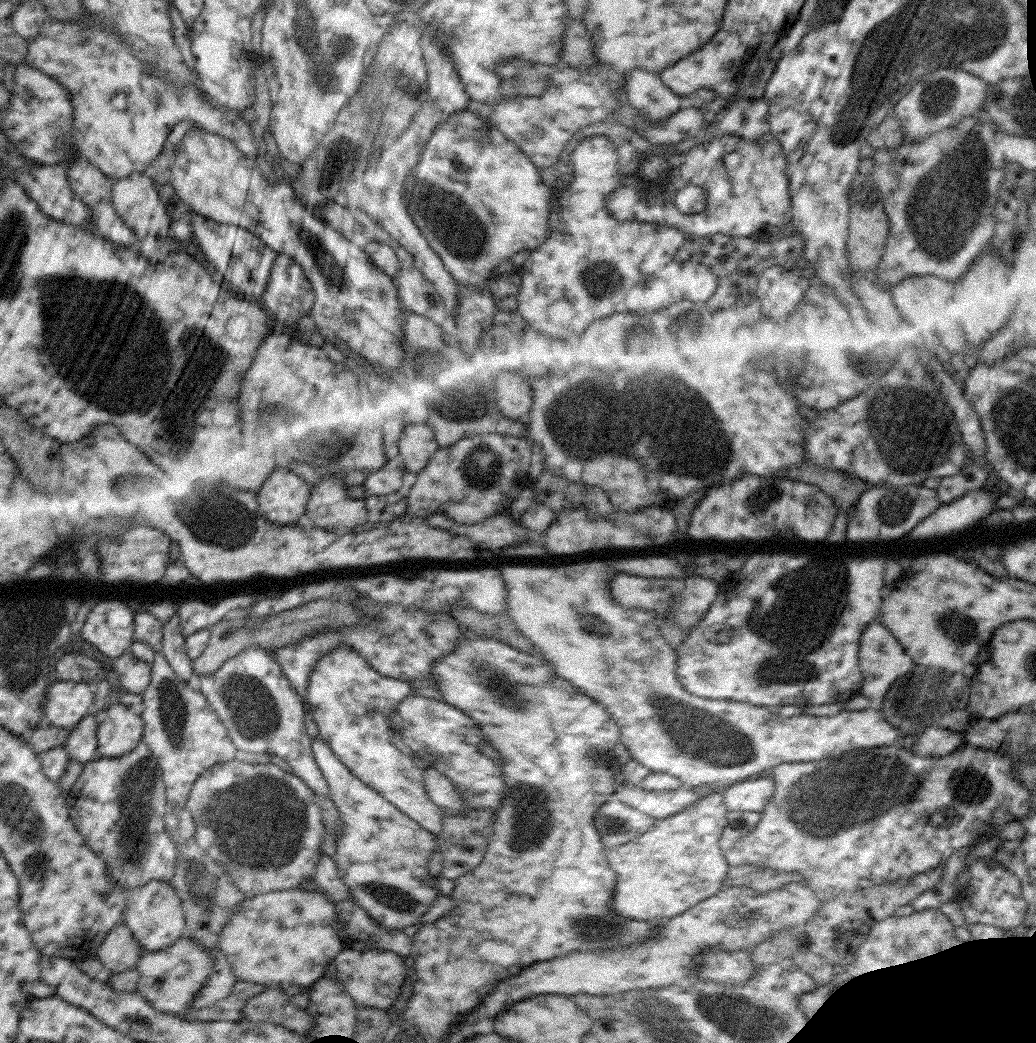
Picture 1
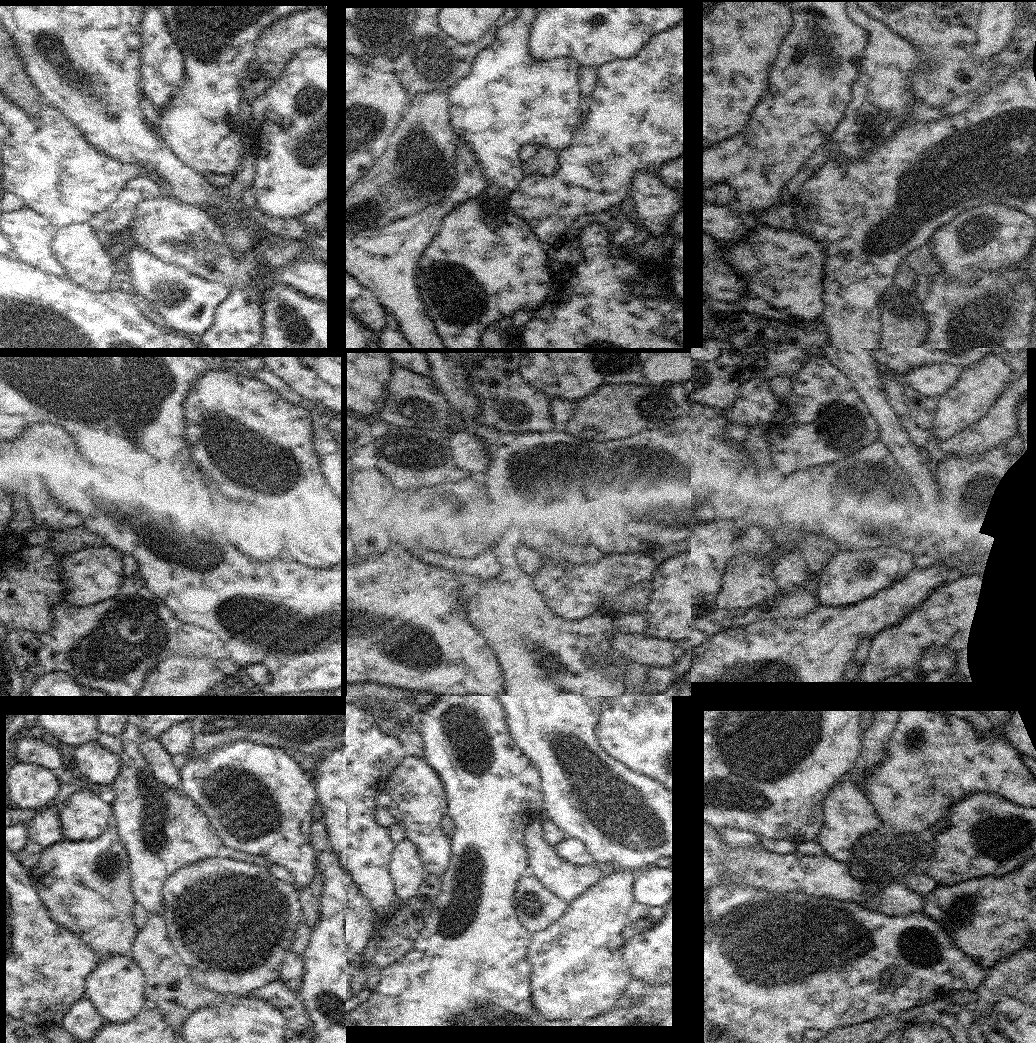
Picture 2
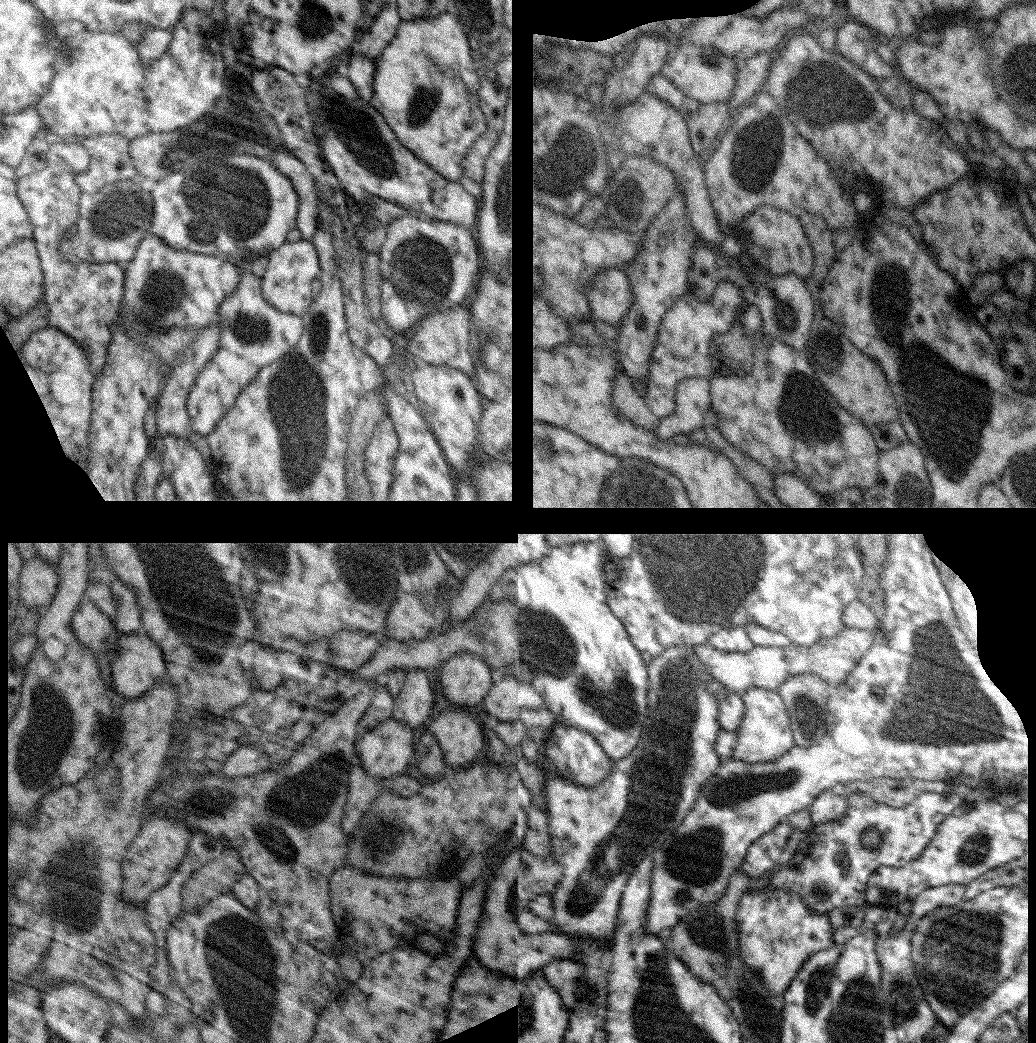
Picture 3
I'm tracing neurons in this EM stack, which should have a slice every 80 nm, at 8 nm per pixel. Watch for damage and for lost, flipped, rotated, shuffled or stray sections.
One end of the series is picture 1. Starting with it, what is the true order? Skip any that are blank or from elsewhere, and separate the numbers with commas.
1, 2, 3

